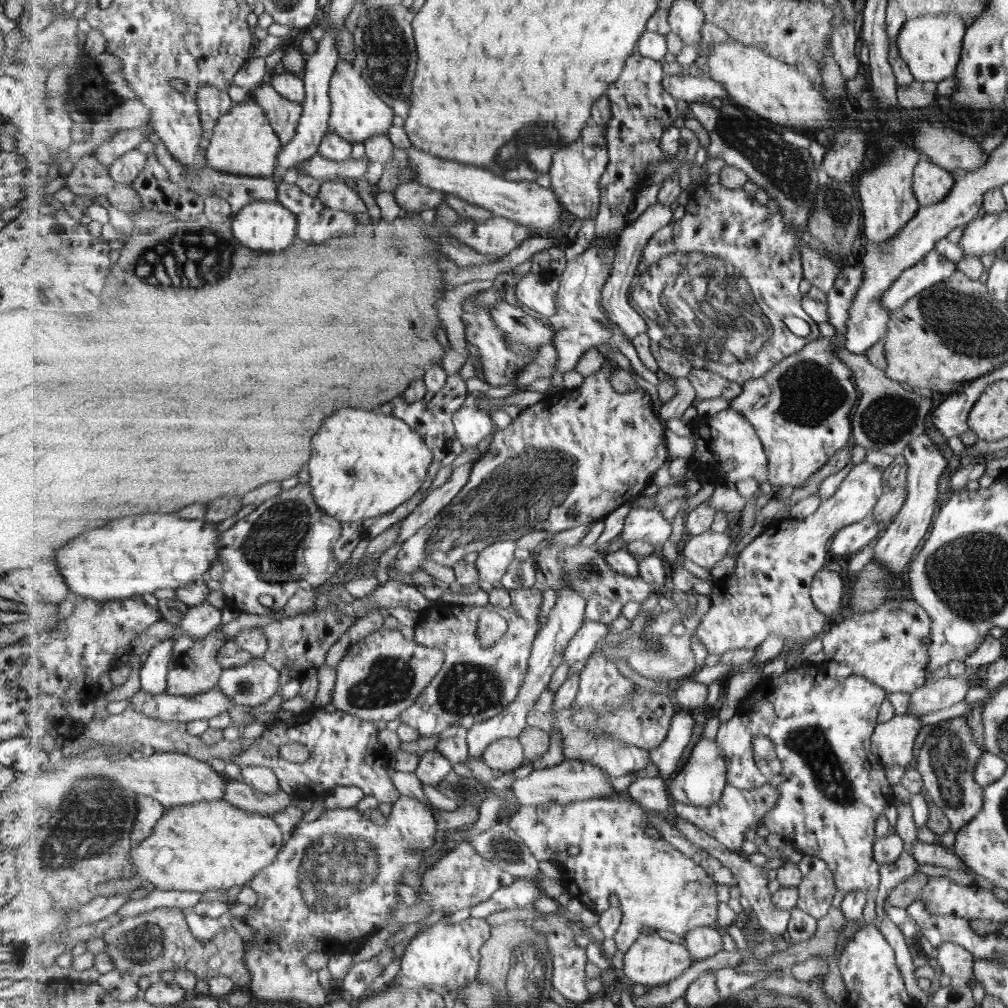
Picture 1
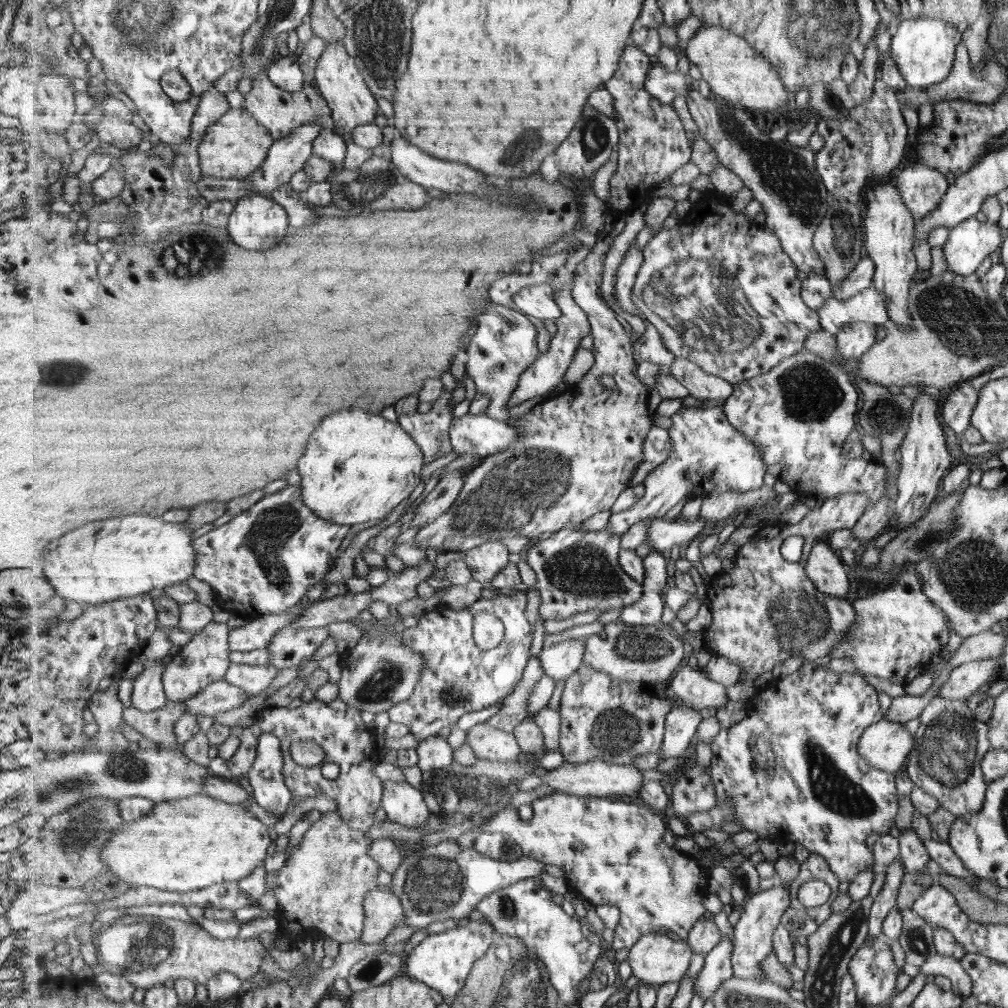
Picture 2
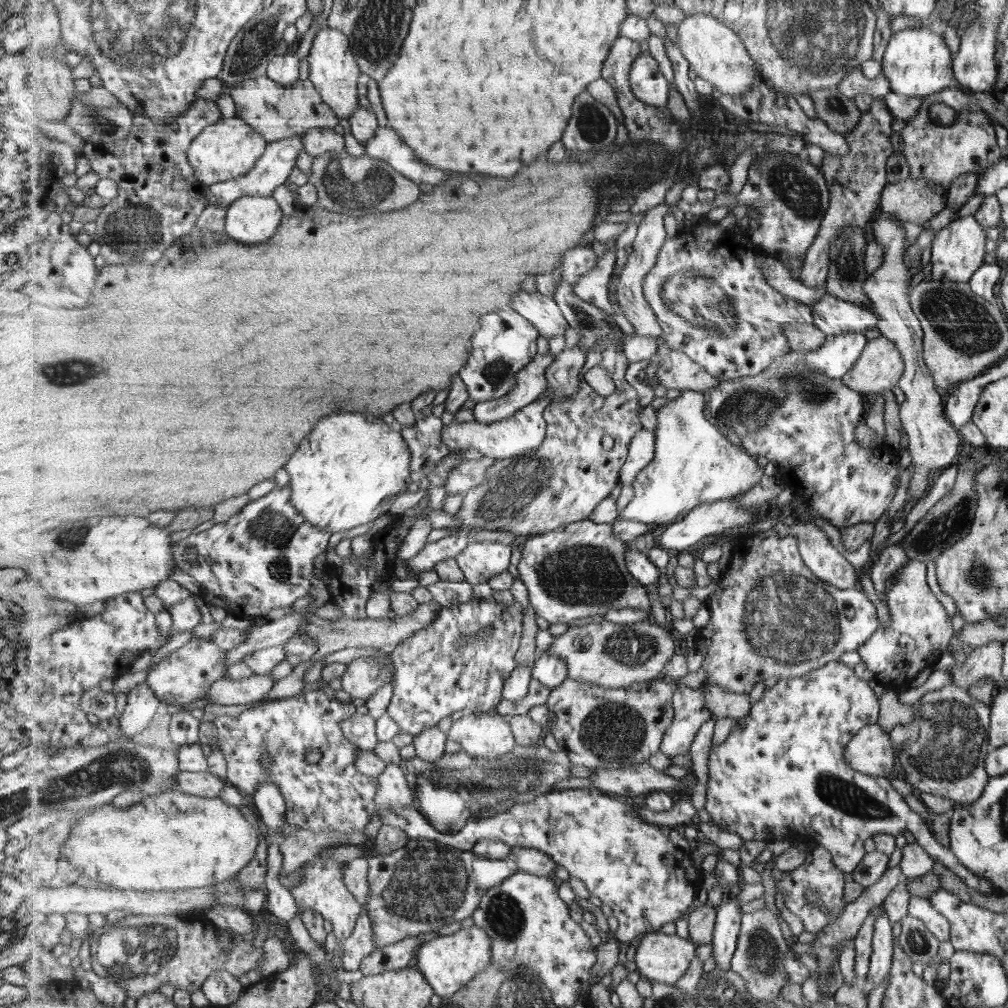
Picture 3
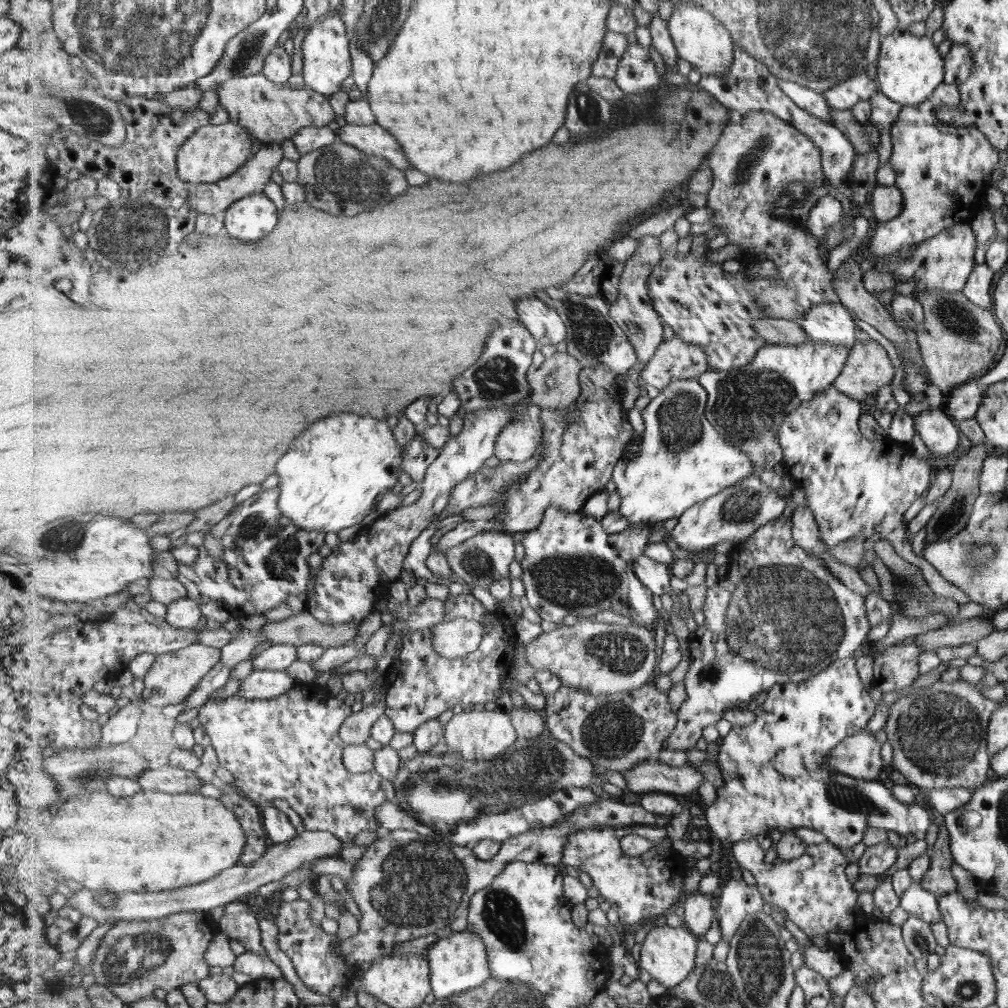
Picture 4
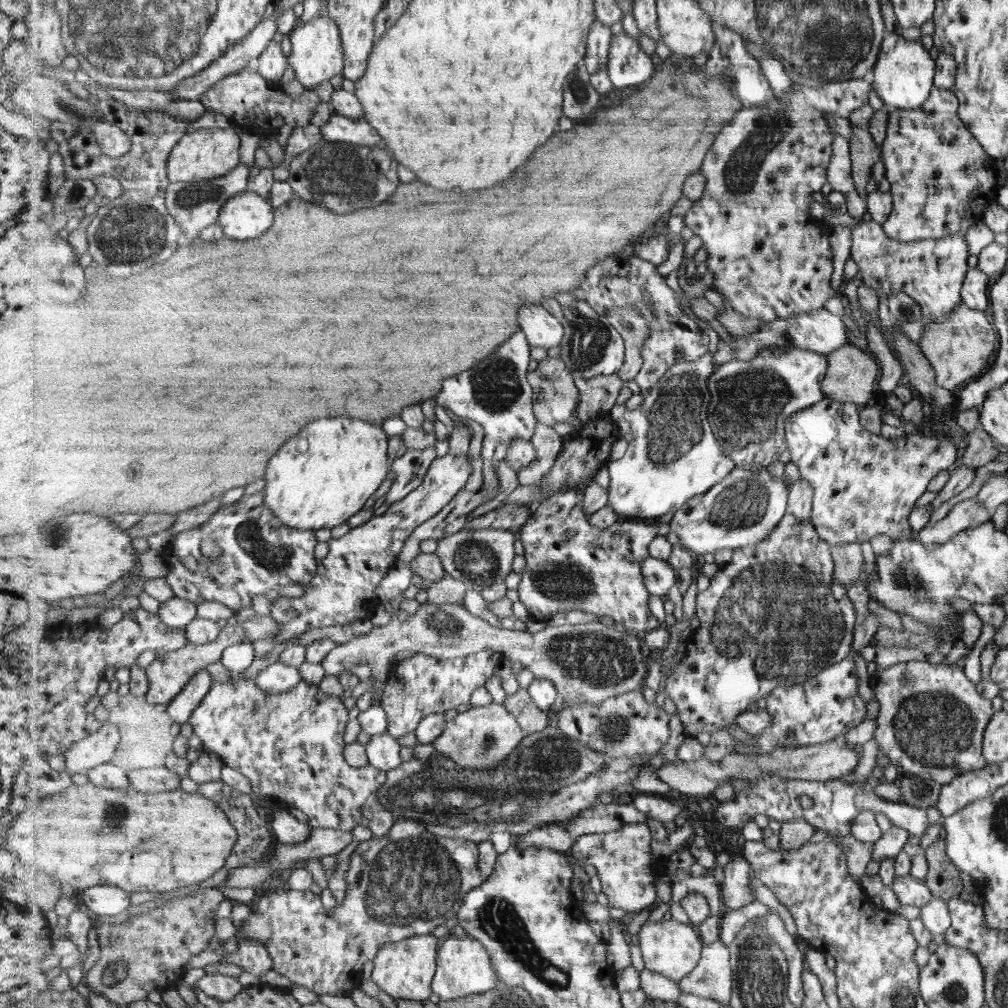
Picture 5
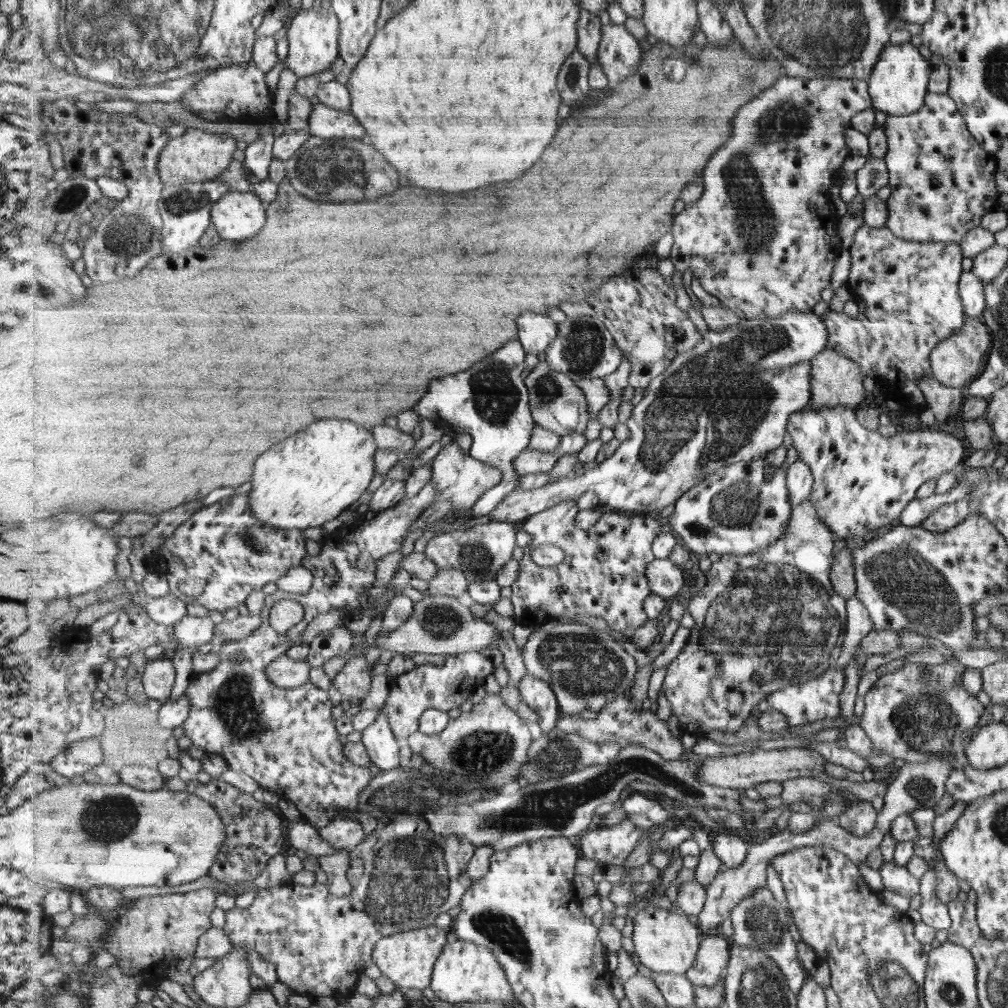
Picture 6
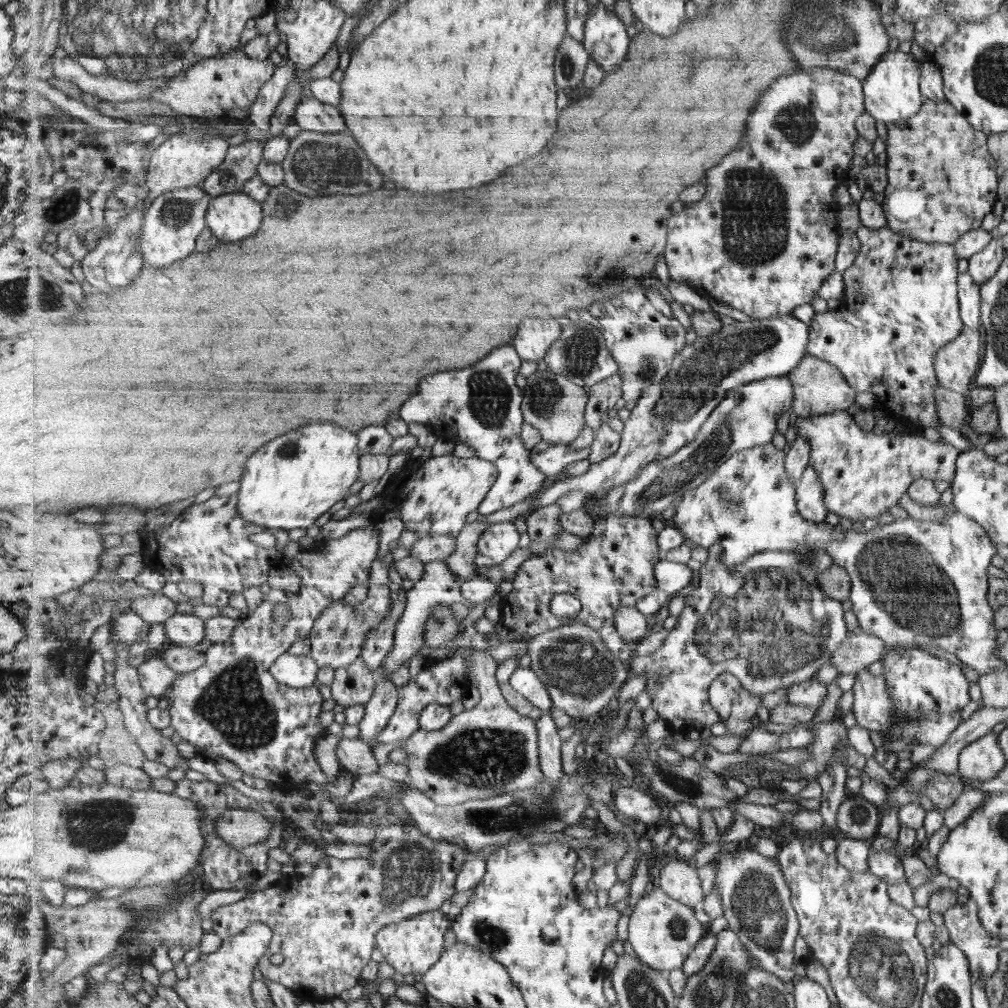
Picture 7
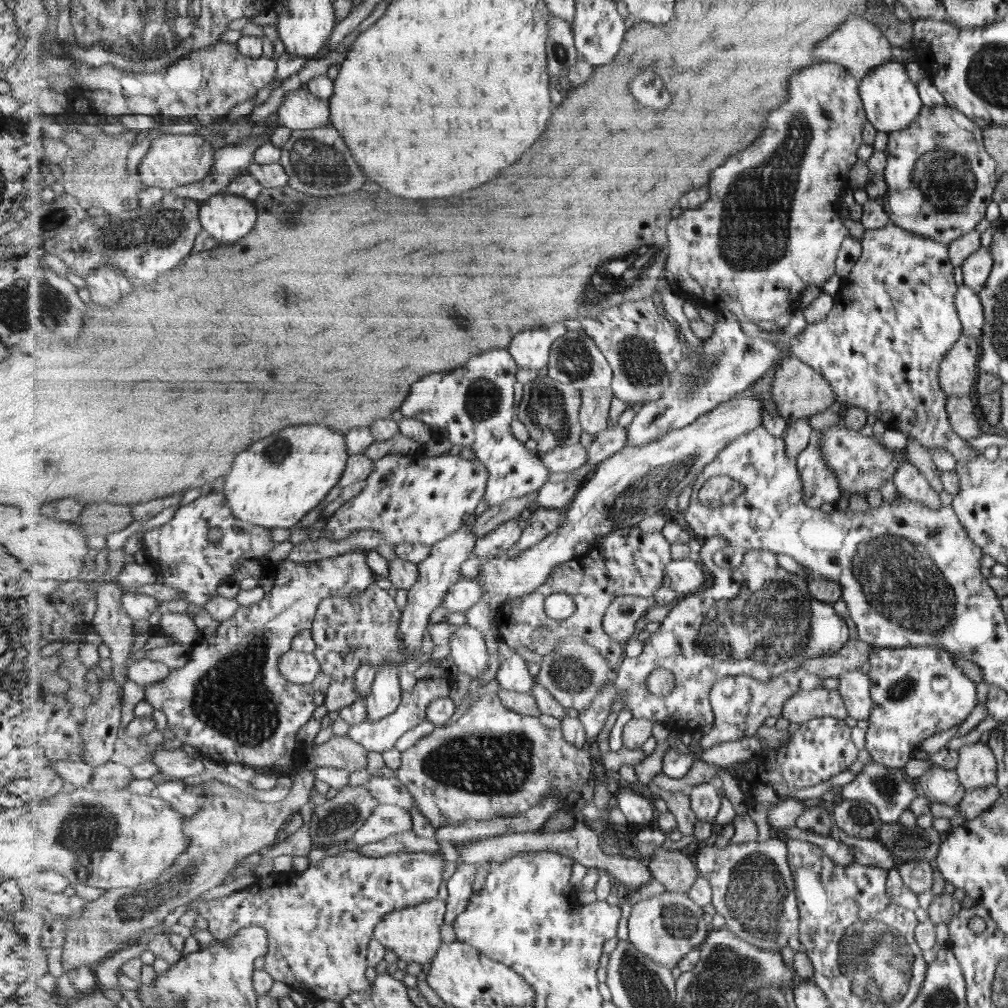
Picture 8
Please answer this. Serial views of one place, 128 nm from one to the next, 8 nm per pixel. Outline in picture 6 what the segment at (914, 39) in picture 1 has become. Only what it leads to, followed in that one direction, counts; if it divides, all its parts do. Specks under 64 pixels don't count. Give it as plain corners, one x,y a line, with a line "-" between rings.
885,43
873,67
872,76
869,78
869,93
871,93
873,110
881,111
887,115
908,115
919,111
924,104
925,95
928,93
928,74
931,65
923,59
917,47
911,43
900,44

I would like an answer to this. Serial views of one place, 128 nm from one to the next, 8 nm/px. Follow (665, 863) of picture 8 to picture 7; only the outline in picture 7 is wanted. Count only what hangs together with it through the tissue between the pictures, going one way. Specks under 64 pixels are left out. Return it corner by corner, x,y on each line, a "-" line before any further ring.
675,859
660,869
660,887
669,895
691,909
706,899
698,869
687,861

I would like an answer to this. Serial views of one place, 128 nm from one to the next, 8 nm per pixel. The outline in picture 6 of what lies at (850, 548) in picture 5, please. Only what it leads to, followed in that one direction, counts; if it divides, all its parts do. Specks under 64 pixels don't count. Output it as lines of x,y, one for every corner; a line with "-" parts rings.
843,547
836,553
831,577
837,593
844,596
846,600
855,596
857,592
855,561
853,561
853,551
850,548

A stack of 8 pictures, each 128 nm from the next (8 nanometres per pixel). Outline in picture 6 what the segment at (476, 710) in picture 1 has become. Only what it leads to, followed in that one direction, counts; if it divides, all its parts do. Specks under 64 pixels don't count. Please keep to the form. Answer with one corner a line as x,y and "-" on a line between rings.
469,652
447,657
443,666
425,664
416,666
410,672
390,678
390,689
386,698
384,710
389,716
391,728
397,740
406,742
420,728
420,718
426,711
436,709
440,712
459,709
468,700
469,691
482,685
483,679
493,673
494,667
480,653

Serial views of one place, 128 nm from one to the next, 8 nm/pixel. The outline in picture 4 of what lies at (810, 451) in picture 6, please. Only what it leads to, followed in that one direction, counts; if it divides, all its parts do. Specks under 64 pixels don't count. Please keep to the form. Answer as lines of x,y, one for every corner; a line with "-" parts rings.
831,385
824,391
817,392
809,402
801,403
797,410
785,417
784,425
777,434
777,442
784,449
785,471
790,474
796,486
802,488
813,510
813,514
821,531
821,539
827,547
837,546
853,536
863,535
865,540
873,534
888,541
894,551
906,561
918,567
921,575
932,592
938,597
951,598
958,605
969,602
969,598
949,584
939,572
924,558
917,556
908,540
908,524
903,522
903,512
911,506
911,502
921,496
927,488
929,471
933,470
929,462
915,457
909,445
897,441
886,441
883,445
887,462
879,460
879,454
873,454
873,440
865,438
860,430
860,418
863,416
863,406
860,400
845,394

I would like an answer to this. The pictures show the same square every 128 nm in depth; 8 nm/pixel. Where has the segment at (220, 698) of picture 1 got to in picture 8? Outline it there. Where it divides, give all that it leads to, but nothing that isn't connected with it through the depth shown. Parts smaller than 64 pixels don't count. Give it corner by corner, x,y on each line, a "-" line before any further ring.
291,650
280,659
280,674
291,683
311,684
321,671
321,664
313,653

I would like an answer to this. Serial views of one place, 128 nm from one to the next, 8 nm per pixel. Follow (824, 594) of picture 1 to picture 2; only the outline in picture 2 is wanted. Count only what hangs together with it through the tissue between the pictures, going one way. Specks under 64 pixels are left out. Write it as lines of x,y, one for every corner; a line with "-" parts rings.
829,540
815,542
807,558
806,570
820,592
837,598
849,592
851,580
848,581
847,568

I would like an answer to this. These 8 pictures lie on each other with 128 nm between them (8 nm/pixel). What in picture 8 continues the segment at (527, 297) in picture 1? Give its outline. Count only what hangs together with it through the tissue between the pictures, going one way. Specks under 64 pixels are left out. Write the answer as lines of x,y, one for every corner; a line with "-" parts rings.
562,322
550,324
545,328
527,330
527,332
521,332
515,336
509,350
515,357
515,361
519,363
519,367
537,371
548,366
553,343
565,333
567,333
567,328

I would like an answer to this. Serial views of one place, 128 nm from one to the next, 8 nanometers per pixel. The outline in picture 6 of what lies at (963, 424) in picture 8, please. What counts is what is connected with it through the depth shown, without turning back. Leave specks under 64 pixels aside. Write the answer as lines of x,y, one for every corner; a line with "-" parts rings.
931,372
917,379
917,387
924,393
926,405
933,412
935,422
945,421
948,416
953,416
961,408
964,391
939,384
931,376

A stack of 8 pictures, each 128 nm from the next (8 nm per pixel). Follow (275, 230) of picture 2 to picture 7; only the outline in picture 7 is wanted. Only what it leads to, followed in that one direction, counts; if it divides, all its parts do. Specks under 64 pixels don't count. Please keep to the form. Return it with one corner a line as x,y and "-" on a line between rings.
241,192
214,197
206,221
220,242
239,242
261,228
263,216
262,203

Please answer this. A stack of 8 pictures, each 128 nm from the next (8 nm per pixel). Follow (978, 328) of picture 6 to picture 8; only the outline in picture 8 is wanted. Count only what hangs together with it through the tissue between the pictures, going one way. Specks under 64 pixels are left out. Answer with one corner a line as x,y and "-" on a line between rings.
961,333
940,362
939,385
944,394
967,394
975,380
977,342

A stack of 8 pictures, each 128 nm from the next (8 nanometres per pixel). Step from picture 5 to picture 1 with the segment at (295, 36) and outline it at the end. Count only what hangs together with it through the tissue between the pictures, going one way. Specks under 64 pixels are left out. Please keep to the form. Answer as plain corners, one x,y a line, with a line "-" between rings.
341,59
330,82
332,114
330,132
338,134
352,144
362,144
373,136
388,136
393,126
393,109
373,90
372,85
353,61

